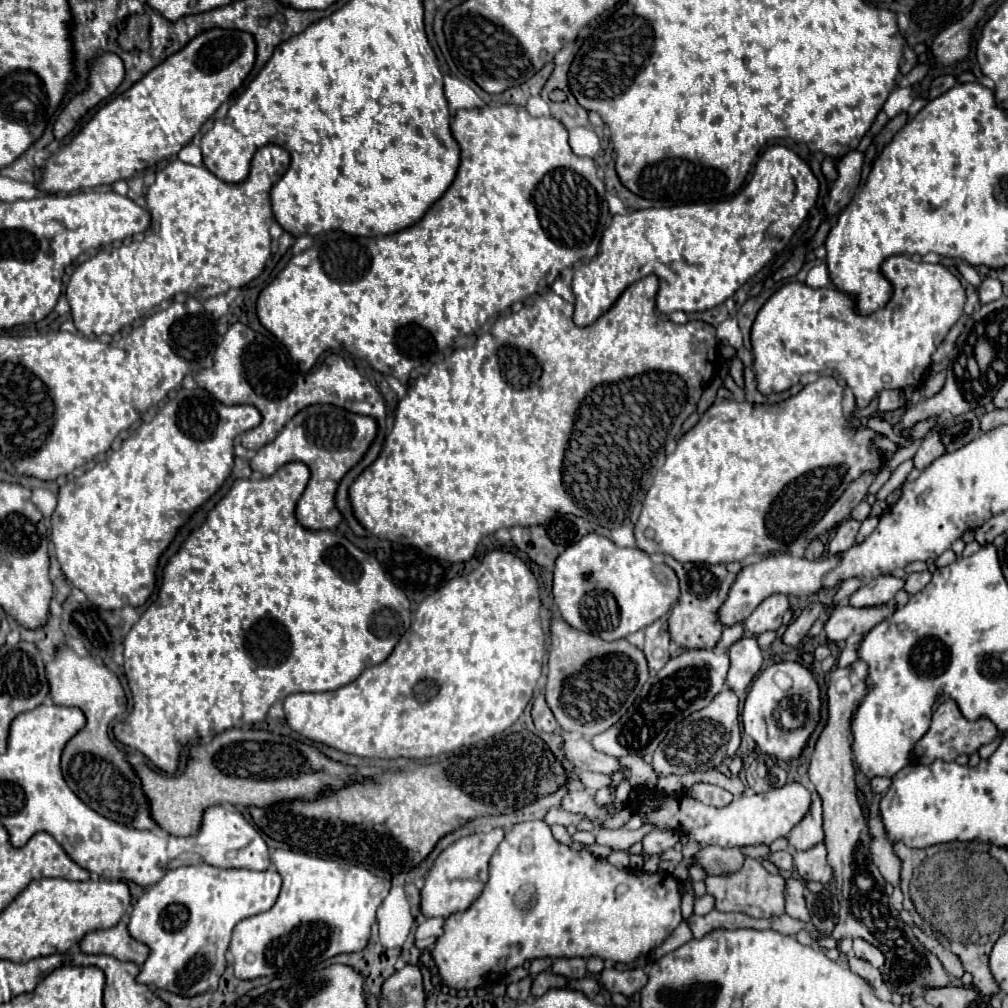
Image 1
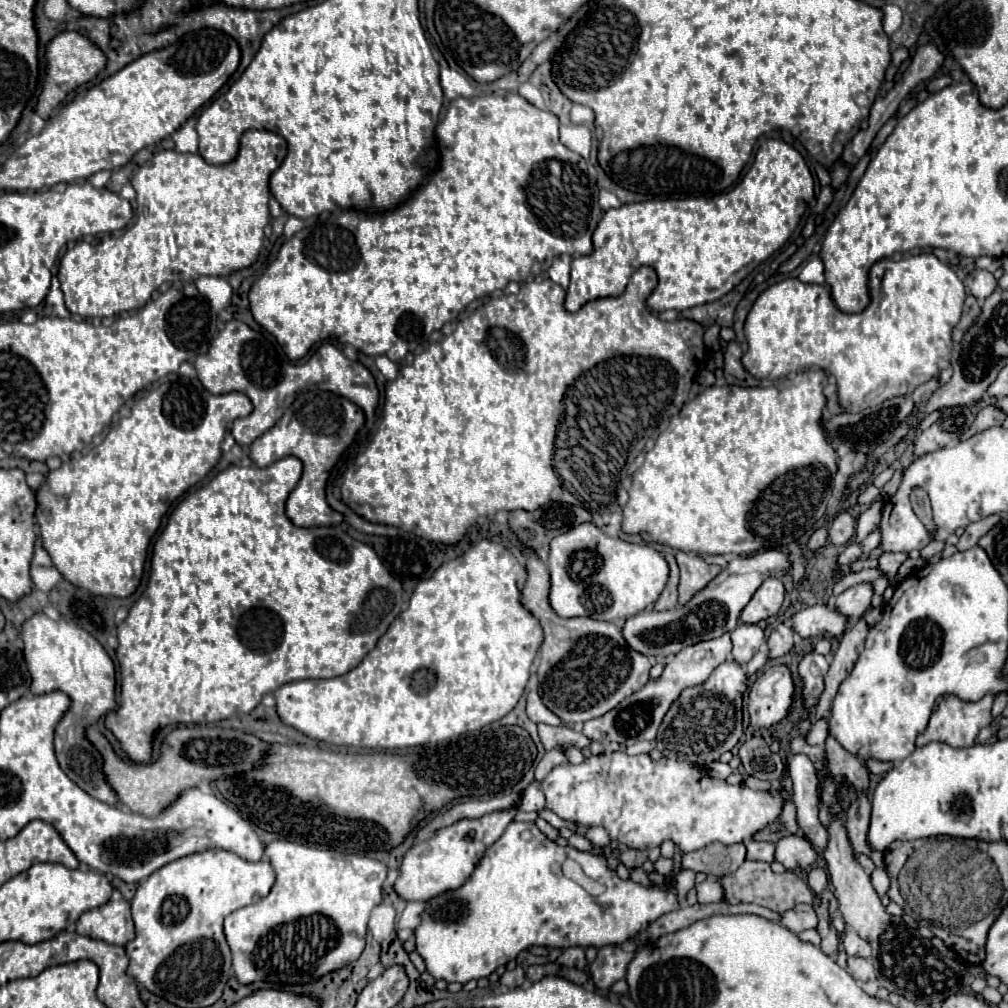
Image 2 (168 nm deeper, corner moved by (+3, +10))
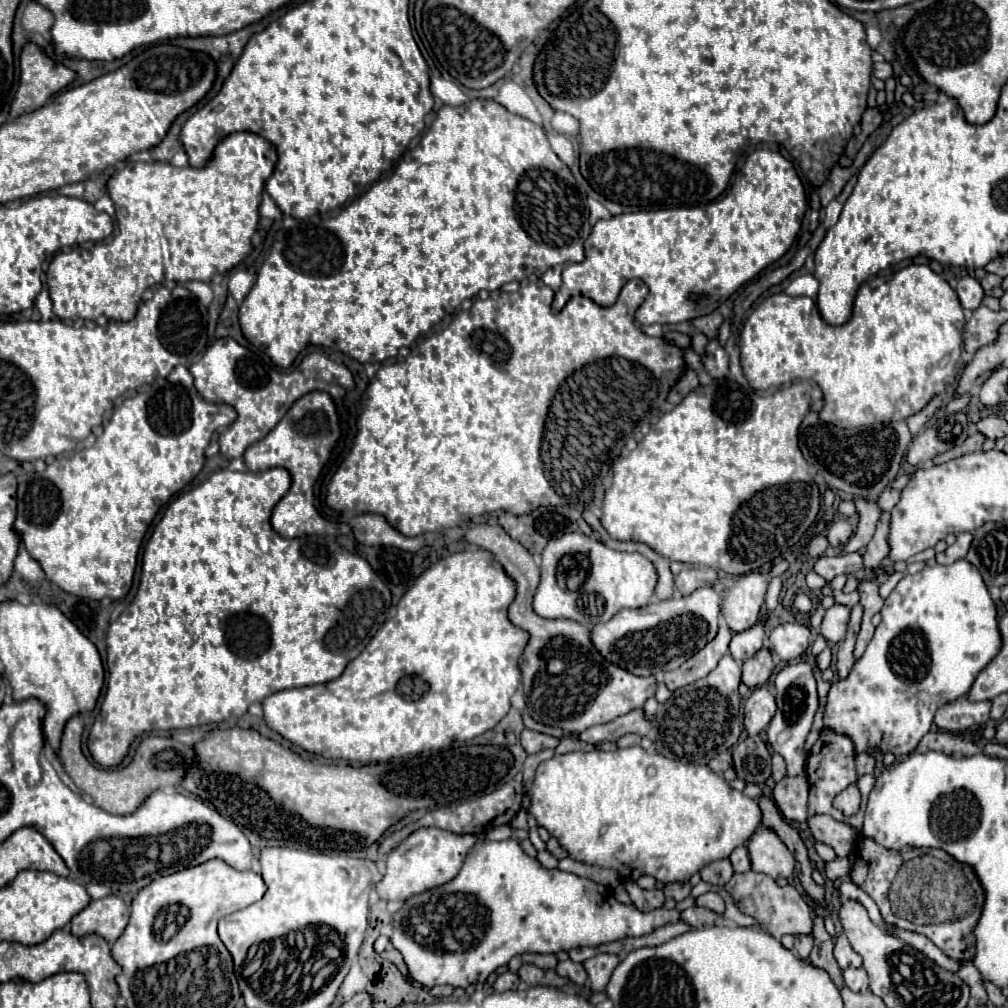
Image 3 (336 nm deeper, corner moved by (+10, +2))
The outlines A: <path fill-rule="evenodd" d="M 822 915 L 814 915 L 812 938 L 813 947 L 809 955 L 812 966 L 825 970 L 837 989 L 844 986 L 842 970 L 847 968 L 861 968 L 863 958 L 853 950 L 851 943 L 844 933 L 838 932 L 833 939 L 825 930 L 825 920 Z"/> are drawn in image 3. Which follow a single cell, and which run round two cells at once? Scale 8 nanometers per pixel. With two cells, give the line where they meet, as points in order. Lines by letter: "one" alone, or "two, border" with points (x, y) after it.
A: two, border (834, 939), (833, 957), (841, 970)

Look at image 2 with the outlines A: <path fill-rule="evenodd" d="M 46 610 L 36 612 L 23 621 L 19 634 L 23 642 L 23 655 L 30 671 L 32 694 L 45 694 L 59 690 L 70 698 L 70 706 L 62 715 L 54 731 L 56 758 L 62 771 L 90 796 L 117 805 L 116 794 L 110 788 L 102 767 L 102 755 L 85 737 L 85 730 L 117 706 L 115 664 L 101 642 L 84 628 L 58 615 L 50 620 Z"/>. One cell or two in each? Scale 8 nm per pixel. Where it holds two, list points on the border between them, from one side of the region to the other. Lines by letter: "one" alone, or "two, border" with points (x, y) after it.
A: one

